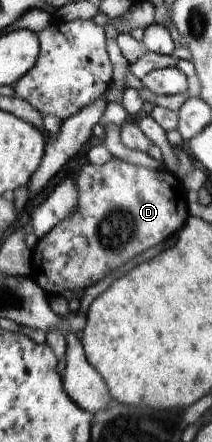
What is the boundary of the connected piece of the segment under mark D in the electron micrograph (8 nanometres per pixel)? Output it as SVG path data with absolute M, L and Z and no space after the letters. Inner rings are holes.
M113 157L102 166L91 165L90 163L86 164L82 166L77 173L72 174L72 176L77 180L77 187L79 190L79 203L76 212L54 226L54 228L52 228L50 232L47 232L41 239L38 239L35 247L31 249L33 263L30 276L34 279L36 284L39 284L39 286L43 288L46 295L70 296L75 292L83 292L83 290L86 290L88 287L100 282L100 280L110 274L112 270L118 271L120 266L124 266L126 262L132 260L132 258L136 258L136 256L142 254L144 250L156 246L156 244L160 244L160 242L164 242L170 234L178 232L189 217L188 207L186 206L186 195L188 190L186 190L180 180L165 168L162 170L161 168L148 169L145 167L137 167Z

